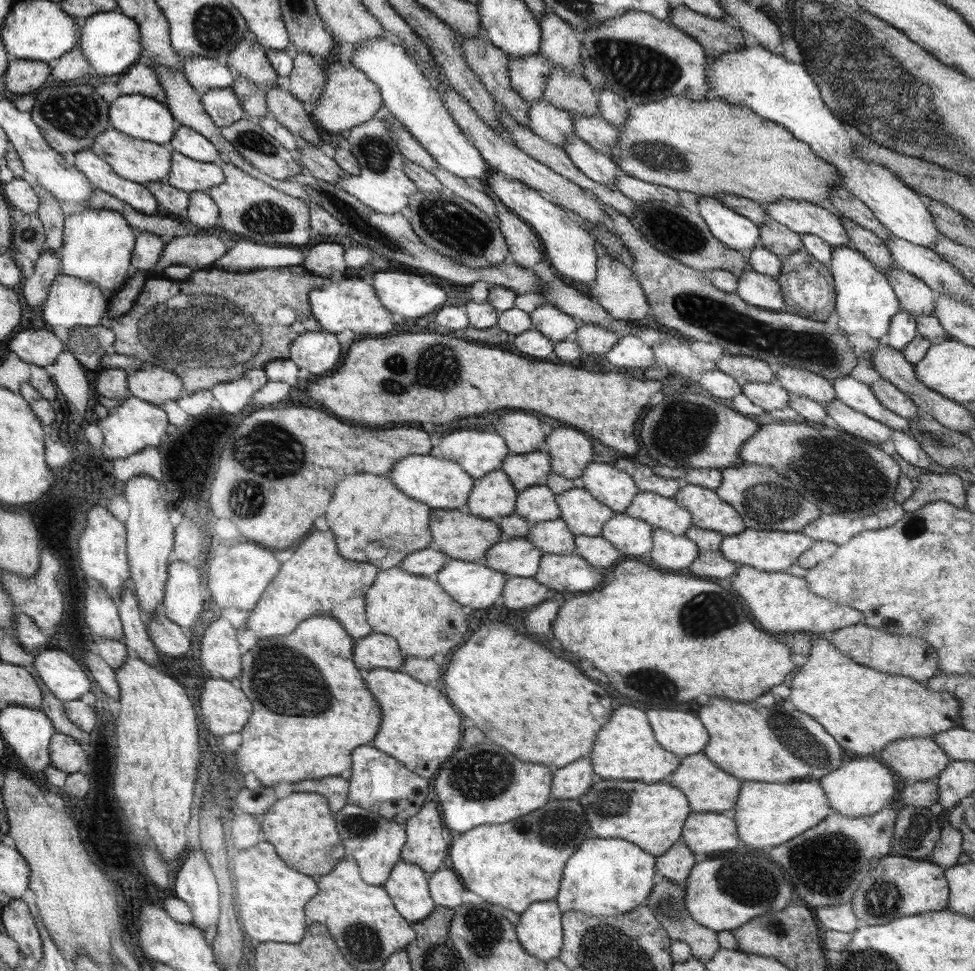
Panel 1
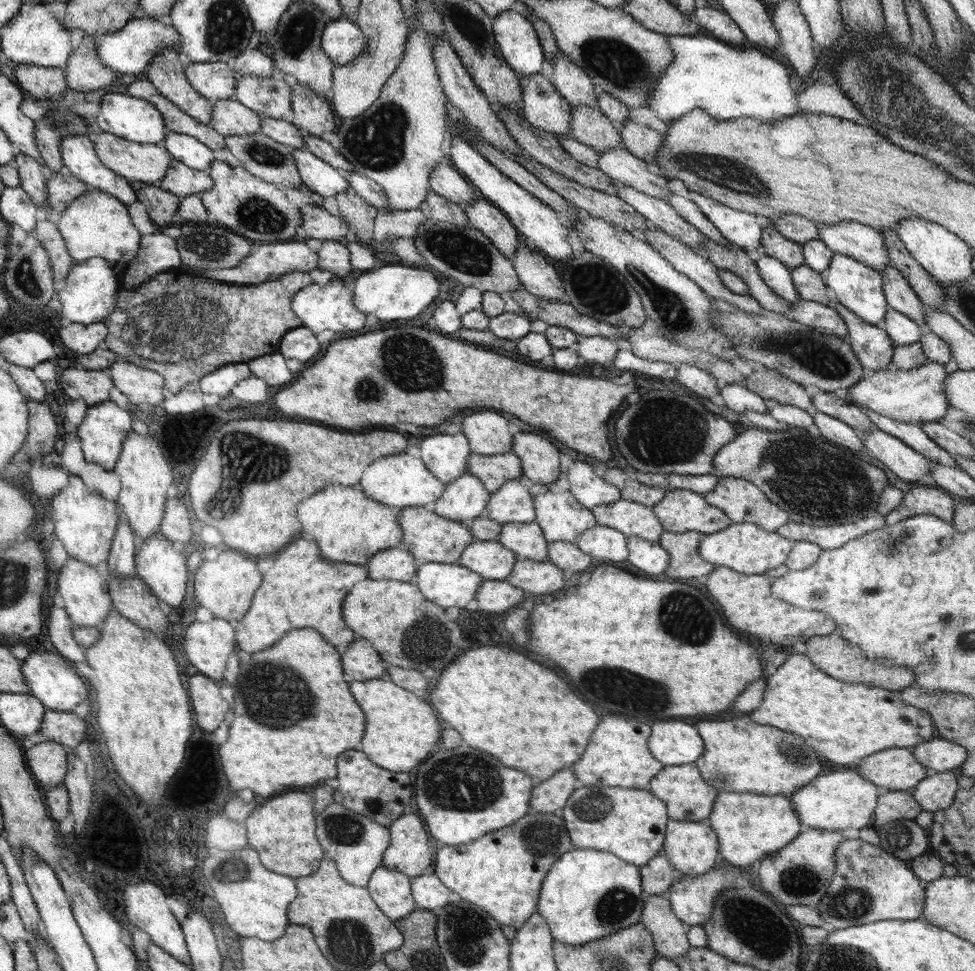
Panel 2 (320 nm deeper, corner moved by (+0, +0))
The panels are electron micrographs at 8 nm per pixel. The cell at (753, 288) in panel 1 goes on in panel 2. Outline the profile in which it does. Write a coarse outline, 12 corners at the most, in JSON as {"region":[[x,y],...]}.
{"region":[[802,299],[786,316],[824,335],[846,339],[846,323],[830,306]]}

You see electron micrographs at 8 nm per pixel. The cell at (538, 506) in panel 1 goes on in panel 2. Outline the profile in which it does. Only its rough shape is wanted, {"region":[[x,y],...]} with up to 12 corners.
{"region":[[518,479],[491,493],[483,516],[502,525],[536,521]]}

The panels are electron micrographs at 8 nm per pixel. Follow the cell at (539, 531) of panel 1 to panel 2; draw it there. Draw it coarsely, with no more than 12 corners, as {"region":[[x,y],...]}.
{"region":[[501,526],[497,540],[517,558],[549,560],[541,526]]}

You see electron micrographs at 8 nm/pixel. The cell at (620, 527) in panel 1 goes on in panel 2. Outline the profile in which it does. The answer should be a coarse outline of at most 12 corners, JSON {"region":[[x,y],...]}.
{"region":[[596,525],[575,545],[593,564],[627,560],[627,538]]}

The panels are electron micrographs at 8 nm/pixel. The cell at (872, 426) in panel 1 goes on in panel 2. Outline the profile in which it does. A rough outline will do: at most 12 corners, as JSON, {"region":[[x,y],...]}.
{"region":[[874,426],[860,438],[870,455],[905,482],[929,476],[929,461]]}

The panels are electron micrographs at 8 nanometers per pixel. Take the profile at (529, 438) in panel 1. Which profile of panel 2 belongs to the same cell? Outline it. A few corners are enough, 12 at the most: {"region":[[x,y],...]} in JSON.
{"region":[[494,410],[461,420],[473,454],[513,452],[508,420]]}

